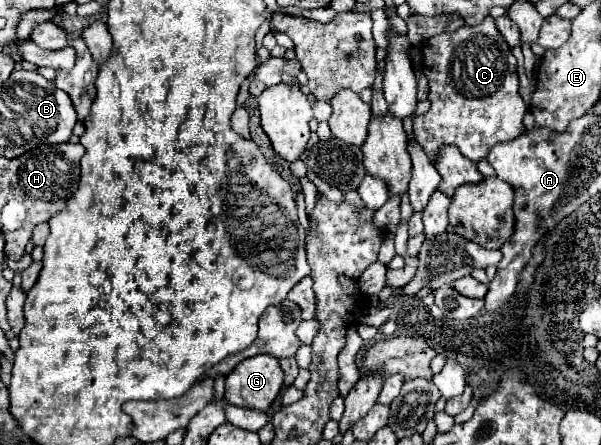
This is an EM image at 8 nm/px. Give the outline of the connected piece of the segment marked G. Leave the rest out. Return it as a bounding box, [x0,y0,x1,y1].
[226,356,284,412]

